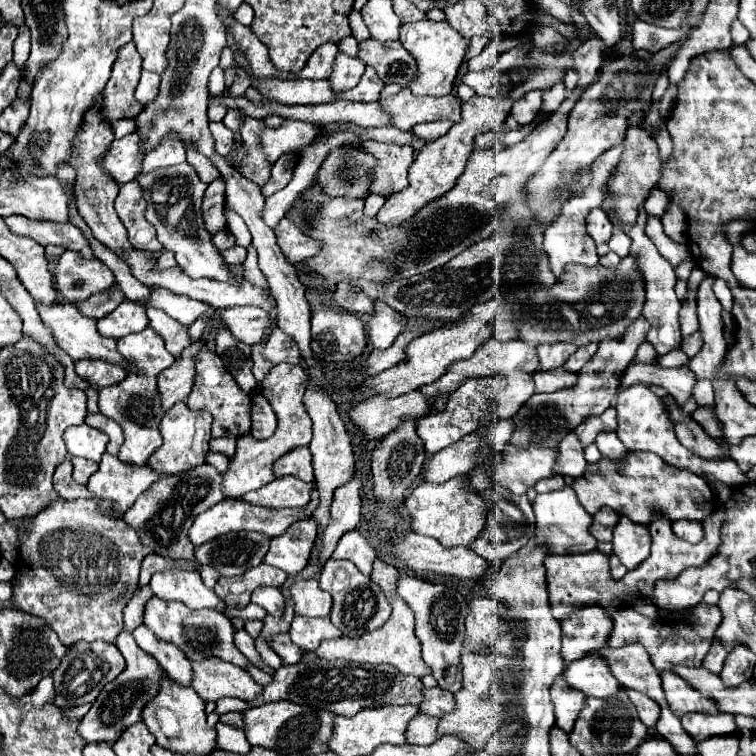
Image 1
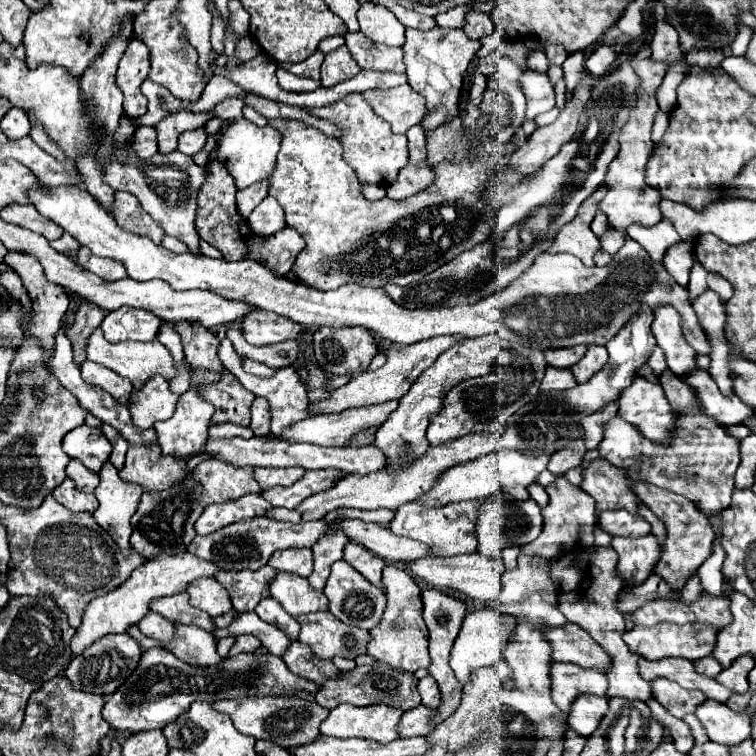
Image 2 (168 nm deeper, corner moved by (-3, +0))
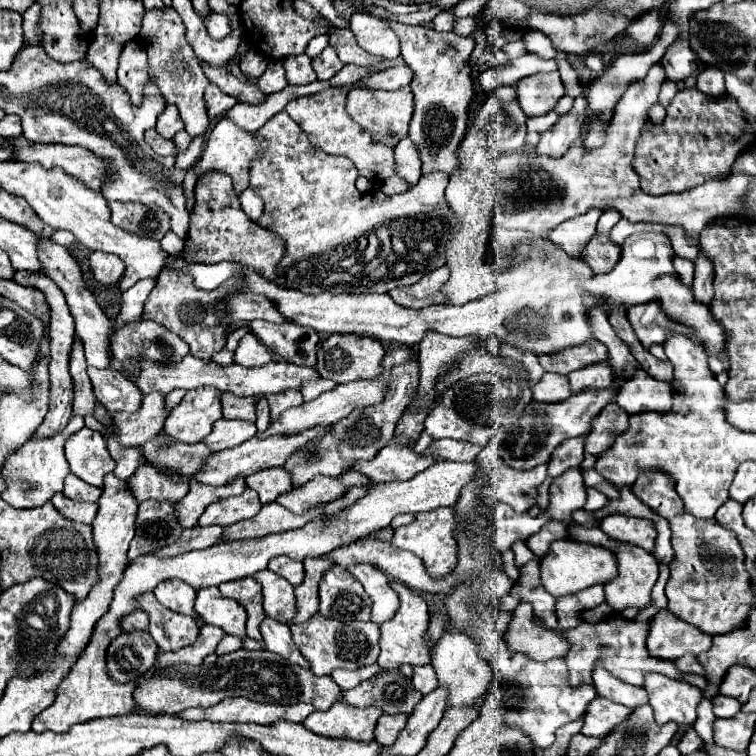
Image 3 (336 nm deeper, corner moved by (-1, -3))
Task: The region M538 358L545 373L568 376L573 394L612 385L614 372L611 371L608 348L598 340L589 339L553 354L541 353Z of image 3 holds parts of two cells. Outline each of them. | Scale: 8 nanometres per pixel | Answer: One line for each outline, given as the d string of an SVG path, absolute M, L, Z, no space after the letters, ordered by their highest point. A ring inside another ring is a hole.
M594 339L579 343L578 346L563 348L553 354L541 353L538 358L545 373L561 374L562 376L568 376L570 372L589 366L610 365L607 346Z
M594 365L579 369L568 374L568 380L573 394L588 389L606 389L612 385L614 372L610 365Z

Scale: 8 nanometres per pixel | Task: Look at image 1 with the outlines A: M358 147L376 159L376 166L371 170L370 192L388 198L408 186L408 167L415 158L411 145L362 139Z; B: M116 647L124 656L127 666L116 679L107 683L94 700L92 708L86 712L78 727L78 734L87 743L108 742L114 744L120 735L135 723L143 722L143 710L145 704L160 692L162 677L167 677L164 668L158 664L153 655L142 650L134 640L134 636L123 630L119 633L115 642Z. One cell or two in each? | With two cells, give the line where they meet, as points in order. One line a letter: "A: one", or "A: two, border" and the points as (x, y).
A: one
B: one

